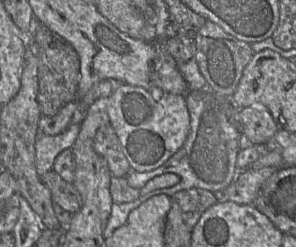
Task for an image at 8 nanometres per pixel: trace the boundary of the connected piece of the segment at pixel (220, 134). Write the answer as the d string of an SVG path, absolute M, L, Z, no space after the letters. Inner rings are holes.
M208 85L207 89L189 90L185 97L190 116L190 130L184 145L162 166L148 172L130 171L127 176L128 184L138 190L140 190L149 180L166 173L176 174L180 177L180 182L175 186L153 190L147 193L147 196L152 193L172 193L177 190L181 191L191 187L208 190L213 193L220 193L233 182L238 174L236 160L240 149L245 144L245 139L239 127L230 119L230 114L239 109L235 109L229 98L217 96L208 88Z

